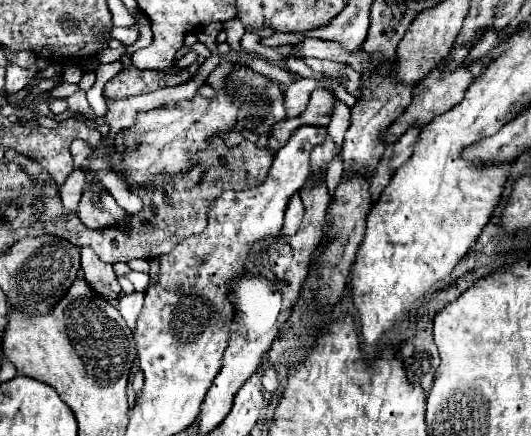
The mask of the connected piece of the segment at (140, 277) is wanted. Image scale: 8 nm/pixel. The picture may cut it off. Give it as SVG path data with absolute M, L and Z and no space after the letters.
M131 271L127 278L134 285L136 291L144 291L149 284L149 274L143 272Z

